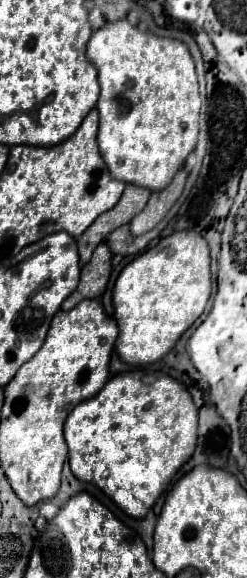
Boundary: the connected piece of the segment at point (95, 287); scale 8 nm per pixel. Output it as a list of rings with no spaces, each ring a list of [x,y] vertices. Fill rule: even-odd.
[[[100,243],[96,247],[96,251],[92,253],[90,263],[86,263],[82,267],[78,289],[62,303],[62,307],[60,307],[62,311],[70,311],[80,301],[84,301],[84,299],[98,299],[104,293],[106,283],[110,279],[110,269],[112,269],[110,259],[112,259],[110,249],[106,247],[106,243]]]

